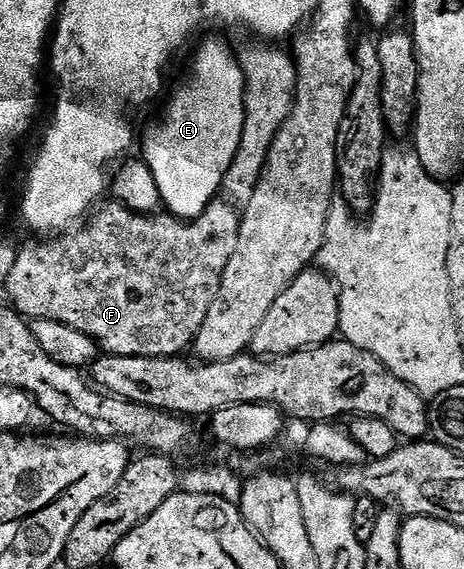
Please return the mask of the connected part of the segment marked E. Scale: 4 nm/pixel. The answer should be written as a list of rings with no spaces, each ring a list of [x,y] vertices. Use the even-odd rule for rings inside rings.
[[[210,38],[199,48],[194,67],[190,70],[190,79],[182,82],[174,90],[170,103],[166,106],[166,115],[146,135],[141,135],[140,150],[146,167],[156,176],[156,188],[160,188],[162,205],[176,218],[189,220],[199,218],[210,202],[219,197],[222,182],[226,179],[228,168],[240,148],[240,136],[244,132],[246,115],[246,77],[237,53],[230,51],[226,42]]]

